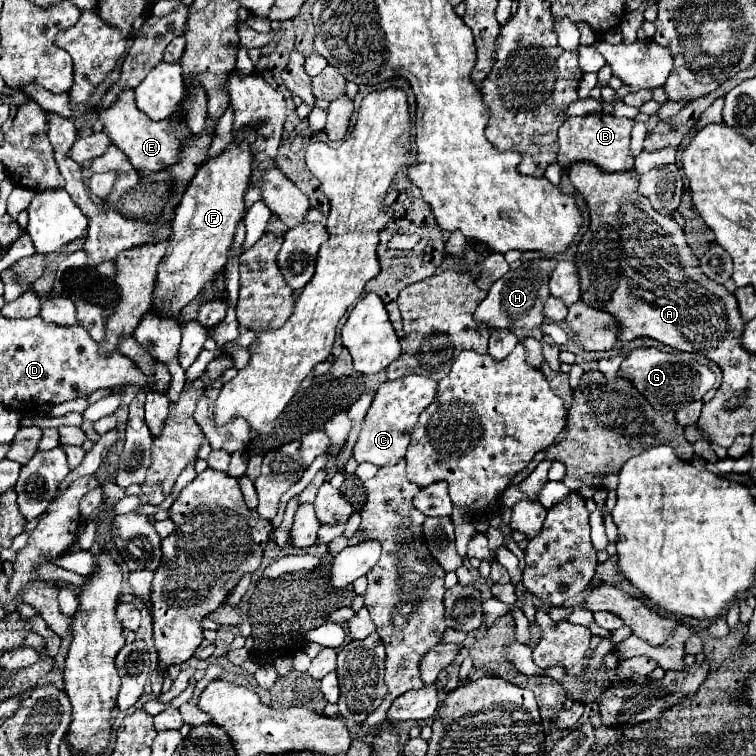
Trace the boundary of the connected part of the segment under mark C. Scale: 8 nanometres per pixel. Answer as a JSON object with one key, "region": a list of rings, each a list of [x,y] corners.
{"region":[[[411,374],[393,382],[383,382],[377,388],[375,400],[361,424],[359,438],[353,446],[353,458],[357,462],[371,462],[375,466],[393,466],[399,460],[403,460],[419,414],[423,412],[425,406],[429,406],[435,400],[435,394],[437,382],[419,374]]]}

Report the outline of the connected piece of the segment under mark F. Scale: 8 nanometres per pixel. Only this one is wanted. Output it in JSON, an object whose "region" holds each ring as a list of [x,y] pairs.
{"region":[[[249,130],[249,136],[241,144],[231,142],[231,146],[221,156],[217,156],[217,158],[209,160],[205,166],[201,166],[197,170],[197,174],[193,176],[193,180],[189,182],[189,186],[187,186],[187,190],[185,190],[179,206],[175,208],[171,242],[169,242],[169,248],[167,248],[167,256],[159,264],[159,276],[157,276],[157,284],[155,284],[155,290],[153,290],[153,312],[157,312],[159,316],[163,316],[163,318],[175,318],[189,302],[193,302],[195,298],[199,298],[203,286],[217,272],[221,272],[225,268],[235,228],[237,228],[239,220],[245,214],[243,196],[247,192],[251,170],[253,170],[253,154],[249,154],[249,142],[255,140],[253,134],[255,132]]]}

